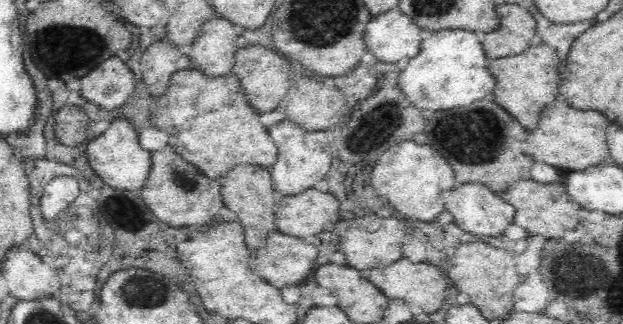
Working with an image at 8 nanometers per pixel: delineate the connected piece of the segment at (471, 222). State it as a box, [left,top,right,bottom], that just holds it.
[441,182,516,237]

